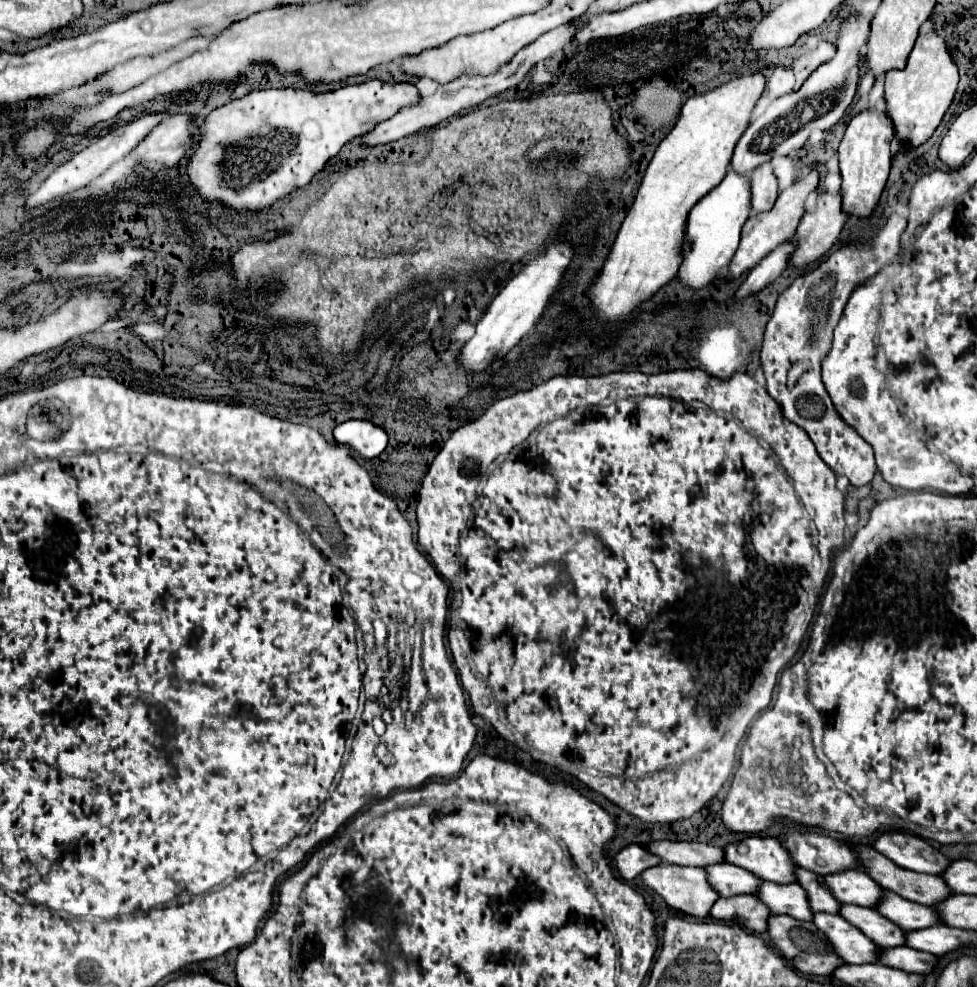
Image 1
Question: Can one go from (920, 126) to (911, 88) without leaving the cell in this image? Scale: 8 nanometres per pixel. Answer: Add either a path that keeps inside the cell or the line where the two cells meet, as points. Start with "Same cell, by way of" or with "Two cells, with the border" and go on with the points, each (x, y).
Same cell, by way of (924, 107)

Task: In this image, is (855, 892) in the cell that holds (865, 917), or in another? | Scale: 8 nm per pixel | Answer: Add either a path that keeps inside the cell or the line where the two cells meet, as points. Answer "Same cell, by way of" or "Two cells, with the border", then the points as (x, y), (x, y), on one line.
Two cells, with the border (841, 905), (851, 904), (863, 906), (866, 908), (874, 907)

